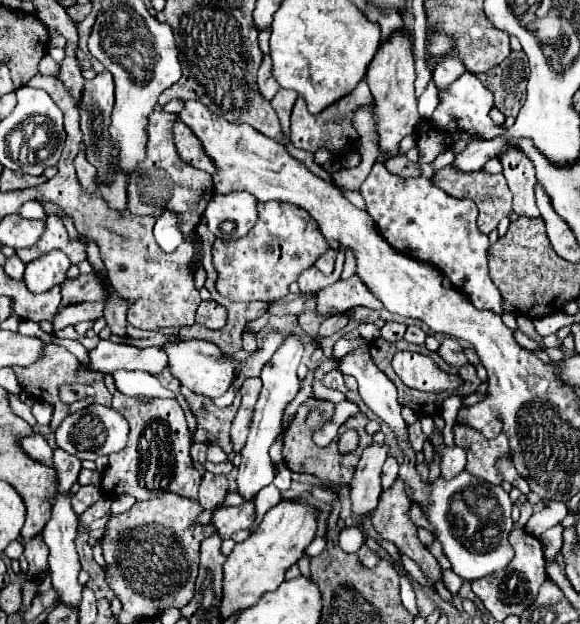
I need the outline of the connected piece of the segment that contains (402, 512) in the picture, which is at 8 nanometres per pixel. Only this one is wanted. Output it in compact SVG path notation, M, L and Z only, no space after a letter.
M396 481L388 491L384 491L382 495L380 495L380 503L378 503L378 507L372 511L372 517L370 517L370 521L372 521L372 527L376 529L376 533L380 533L382 535L382 539L388 539L388 541L392 541L402 553L406 553L410 559L414 559L418 565L420 565L420 569L424 571L424 575L432 581L432 583L436 583L436 579L442 579L442 569L440 569L440 565L436 563L436 559L434 559L434 555L428 551L428 549L424 549L424 545L420 543L420 539L418 539L418 533L416 533L416 525L412 523L412 519L410 519L410 507L412 507L412 501L408 499L408 495L406 495L406 487L402 485L402 481Z

